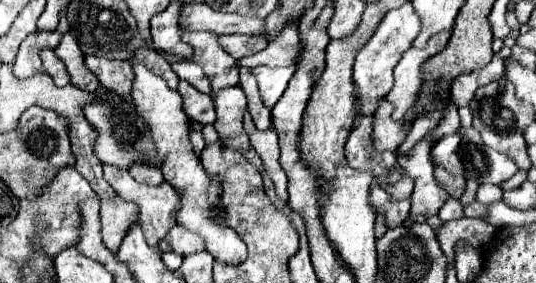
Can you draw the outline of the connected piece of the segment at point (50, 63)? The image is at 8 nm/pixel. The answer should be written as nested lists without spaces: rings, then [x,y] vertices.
[[[41,49],[39,55],[41,55],[41,61],[43,61],[43,69],[45,69],[45,73],[49,73],[51,79],[53,79],[59,87],[67,85],[67,83],[69,83],[67,69],[65,69],[63,61],[57,59],[57,57],[53,55],[53,49]]]

